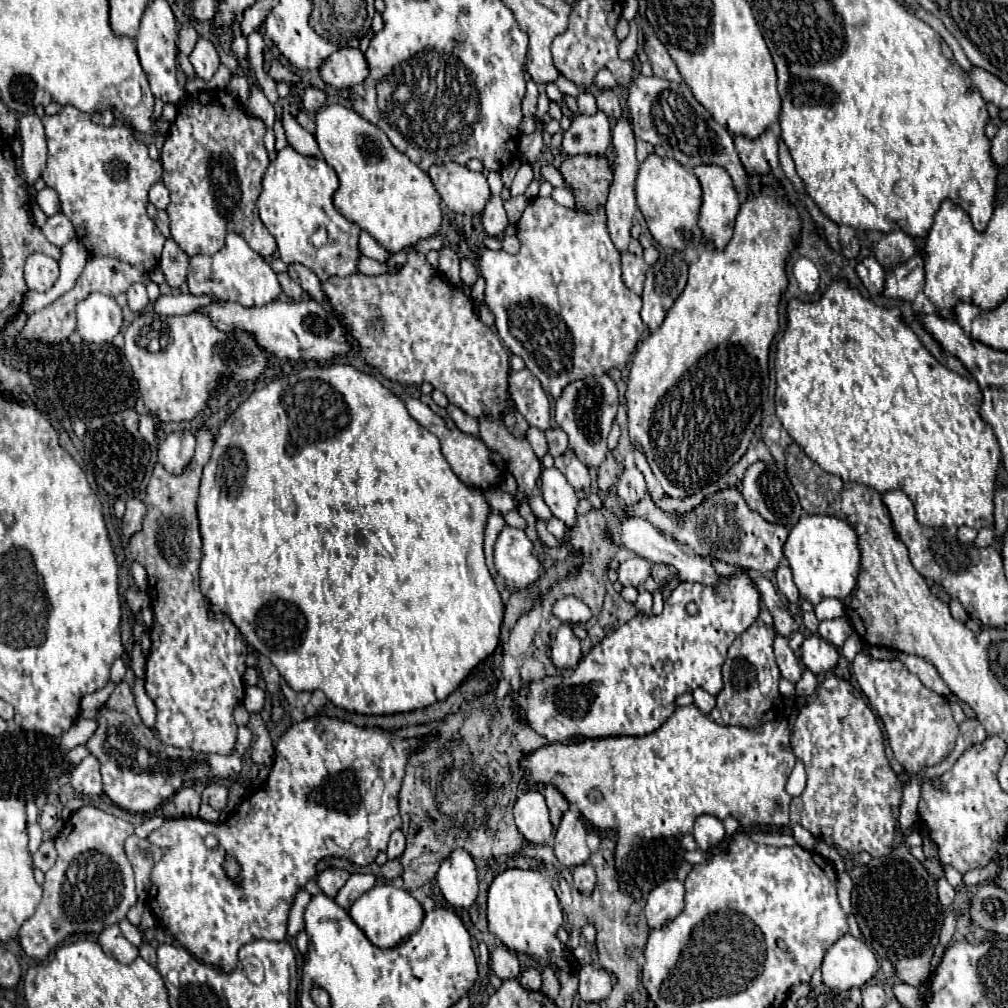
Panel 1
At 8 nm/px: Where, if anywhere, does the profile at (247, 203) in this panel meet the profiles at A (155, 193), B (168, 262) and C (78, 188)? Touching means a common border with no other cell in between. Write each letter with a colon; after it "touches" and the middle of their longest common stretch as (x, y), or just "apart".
A: touches (168, 191)
B: touches (179, 247)
C: touches (161, 168)

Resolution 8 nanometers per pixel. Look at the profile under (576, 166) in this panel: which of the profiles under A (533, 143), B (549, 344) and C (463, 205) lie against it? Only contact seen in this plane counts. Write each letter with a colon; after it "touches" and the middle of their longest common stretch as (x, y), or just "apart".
A: apart
B: touches (591, 209)
C: apart

